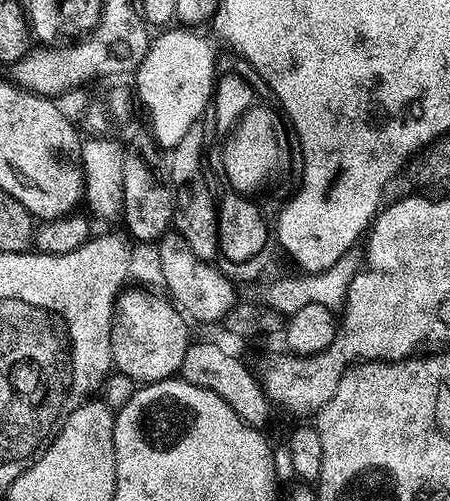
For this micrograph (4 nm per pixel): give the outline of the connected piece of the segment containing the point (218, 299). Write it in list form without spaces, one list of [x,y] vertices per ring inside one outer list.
[[[174,231],[168,232],[158,242],[157,248],[161,255],[161,267],[163,268],[165,287],[171,291],[171,293],[169,292],[170,300],[192,322],[220,322],[222,317],[226,315],[226,312],[236,305],[236,286],[233,284],[231,278],[223,274],[212,262],[197,259],[197,255],[193,255],[193,251],[189,251],[189,247],[183,242],[182,237],[178,233]]]

